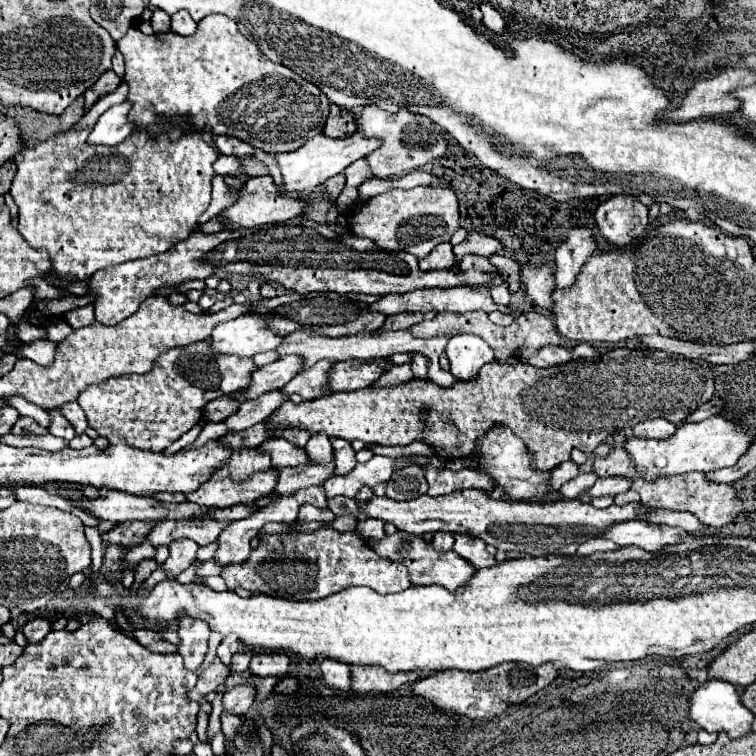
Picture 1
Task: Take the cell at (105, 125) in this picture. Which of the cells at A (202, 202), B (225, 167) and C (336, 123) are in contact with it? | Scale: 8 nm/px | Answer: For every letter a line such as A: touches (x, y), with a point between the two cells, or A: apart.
A: touches (104, 145)
B: apart
C: apart

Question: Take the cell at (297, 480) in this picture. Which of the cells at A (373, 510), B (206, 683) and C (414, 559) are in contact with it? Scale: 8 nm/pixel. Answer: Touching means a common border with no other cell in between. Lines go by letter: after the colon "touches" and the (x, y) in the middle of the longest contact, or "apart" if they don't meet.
A: apart
B: apart
C: apart

